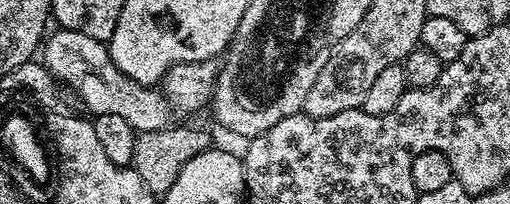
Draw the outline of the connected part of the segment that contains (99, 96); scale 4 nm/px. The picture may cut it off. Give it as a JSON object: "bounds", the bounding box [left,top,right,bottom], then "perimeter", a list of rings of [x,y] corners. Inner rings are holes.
{"bounds":[42,29,174,133],"perimeter":[[[63,29],[49,34],[42,43],[42,62],[55,77],[57,84],[69,87],[84,102],[84,107],[93,116],[114,113],[123,117],[138,133],[158,131],[173,126],[174,112],[163,92],[152,87],[143,87],[123,75],[114,65],[108,52],[107,42],[86,37],[86,33],[74,33]]]}

